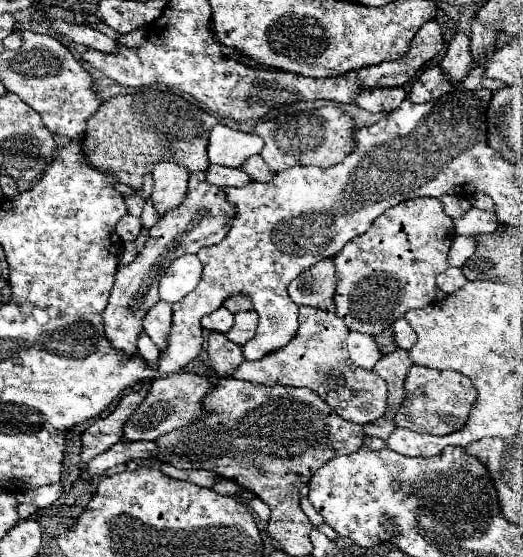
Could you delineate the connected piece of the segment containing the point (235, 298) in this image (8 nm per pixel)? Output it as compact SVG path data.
M231 295L223 307L227 307L231 313L239 313L239 311L251 311L253 309L253 303L249 303L249 297L247 295Z

